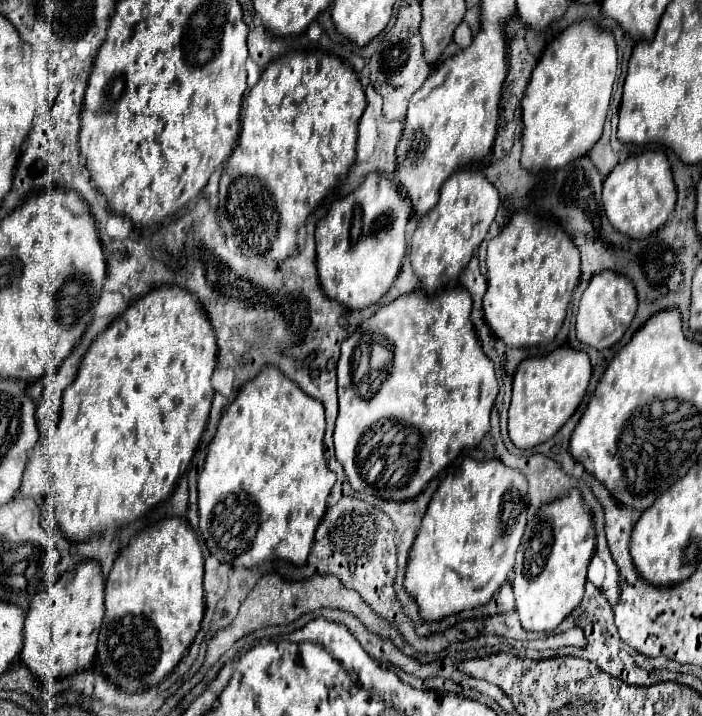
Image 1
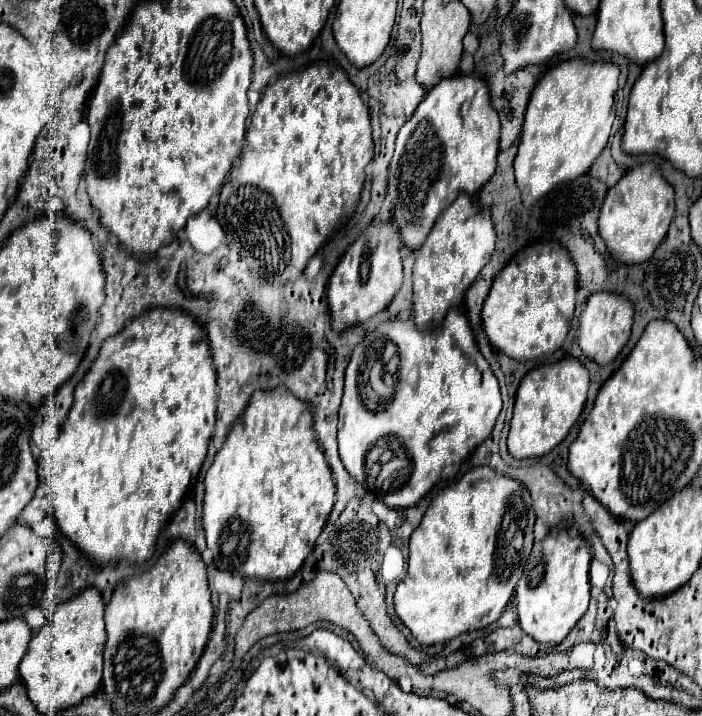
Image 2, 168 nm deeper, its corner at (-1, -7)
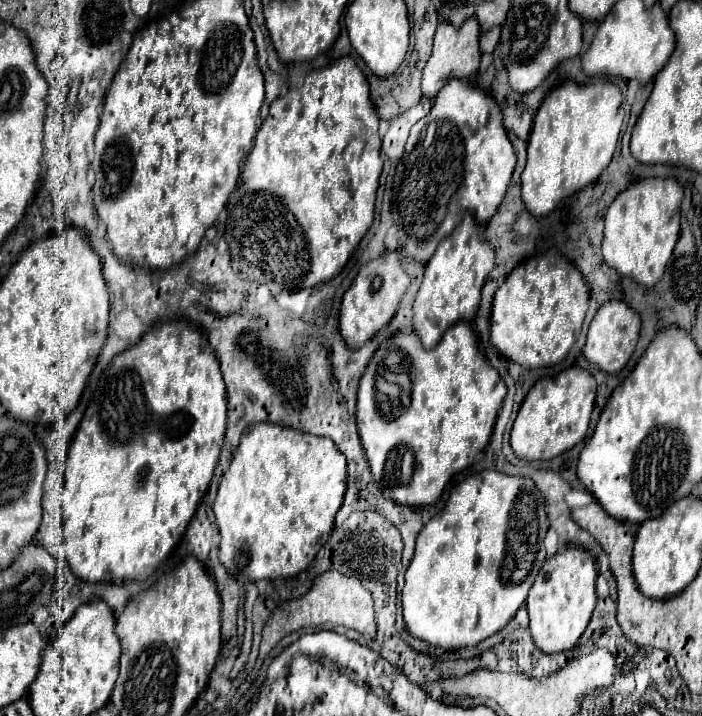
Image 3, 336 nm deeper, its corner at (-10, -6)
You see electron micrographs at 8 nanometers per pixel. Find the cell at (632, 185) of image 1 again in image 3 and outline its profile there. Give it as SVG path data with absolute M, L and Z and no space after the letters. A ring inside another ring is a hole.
M648 177L622 191L612 201L604 217L604 261L620 275L634 279L640 285L656 285L656 281L664 275L664 267L670 261L672 249L678 241L682 197L682 185L672 177Z

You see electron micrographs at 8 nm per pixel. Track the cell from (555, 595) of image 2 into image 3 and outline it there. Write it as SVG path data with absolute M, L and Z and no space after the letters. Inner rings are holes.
M568 547L546 559L526 599L530 613L530 633L540 651L560 653L576 645L580 635L586 631L592 611L598 603L596 577L598 567L588 549Z

